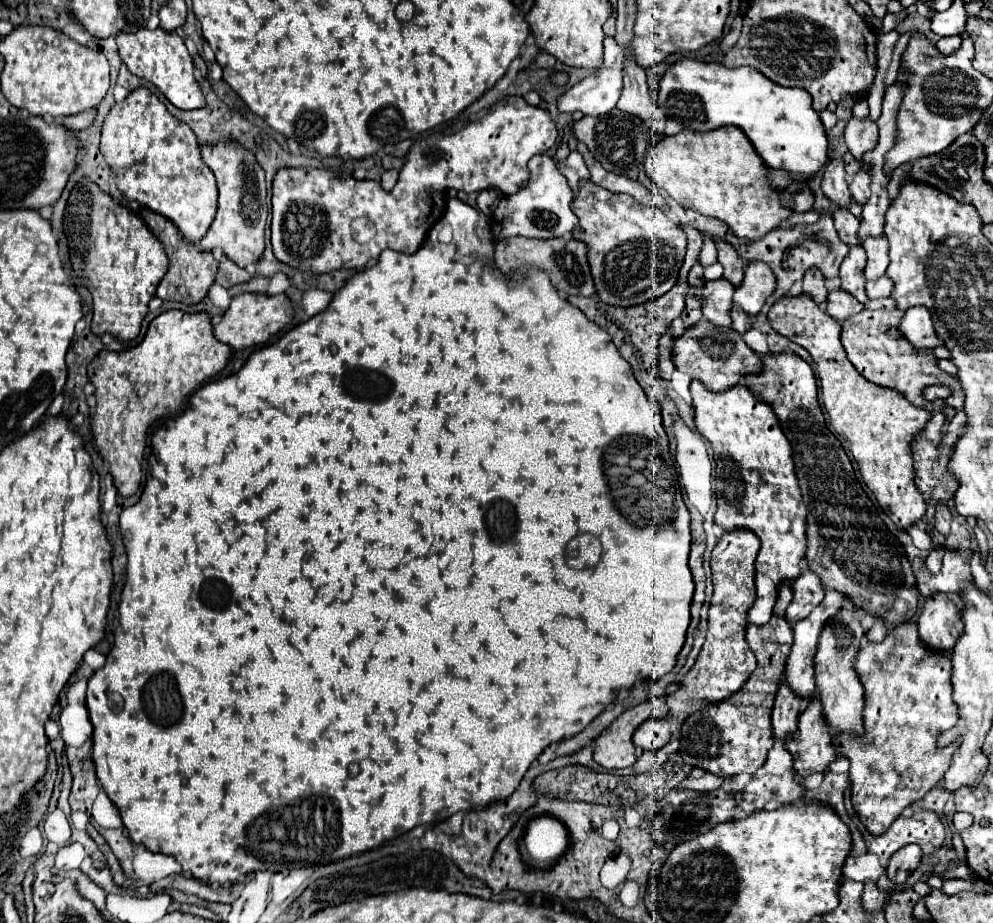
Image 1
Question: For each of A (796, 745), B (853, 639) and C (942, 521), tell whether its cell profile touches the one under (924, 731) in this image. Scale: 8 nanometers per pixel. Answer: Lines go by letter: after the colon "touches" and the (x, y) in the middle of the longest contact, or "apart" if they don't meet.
A: touches (834, 749)
B: touches (863, 696)
C: apart

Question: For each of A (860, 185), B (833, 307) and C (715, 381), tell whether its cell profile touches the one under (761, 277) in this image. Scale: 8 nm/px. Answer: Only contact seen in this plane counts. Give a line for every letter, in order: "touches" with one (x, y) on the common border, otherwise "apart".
A: apart
B: apart
C: apart

